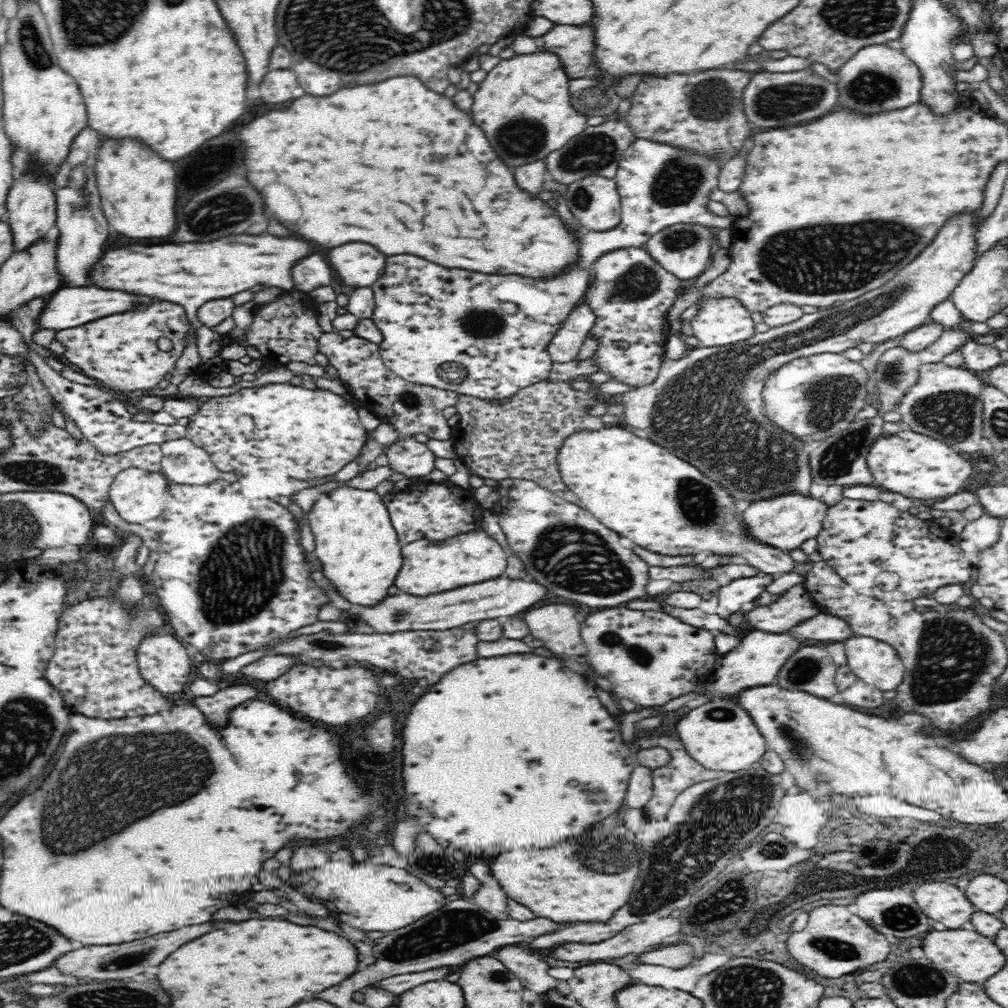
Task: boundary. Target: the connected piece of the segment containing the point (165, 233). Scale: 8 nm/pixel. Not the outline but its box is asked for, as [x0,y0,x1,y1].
[96,139,176,242]

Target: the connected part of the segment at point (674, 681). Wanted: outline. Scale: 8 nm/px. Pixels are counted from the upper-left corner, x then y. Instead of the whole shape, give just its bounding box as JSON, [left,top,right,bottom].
[582,608,721,706]

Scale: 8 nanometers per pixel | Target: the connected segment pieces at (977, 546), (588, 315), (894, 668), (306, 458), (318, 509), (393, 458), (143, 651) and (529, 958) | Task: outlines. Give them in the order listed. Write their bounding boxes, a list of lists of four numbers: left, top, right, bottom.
[[959,513,1002,558],[547,303,596,362],[842,635,904,691],[186,383,368,502],[306,484,402,604],[386,438,436,479],[135,631,195,696],[494,945,558,996]]

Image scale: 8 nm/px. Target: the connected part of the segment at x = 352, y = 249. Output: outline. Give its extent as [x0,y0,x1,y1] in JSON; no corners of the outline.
[328,244,386,286]

